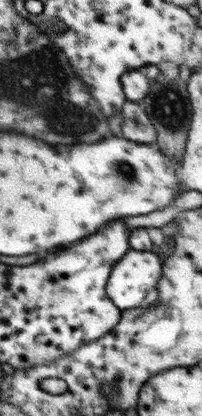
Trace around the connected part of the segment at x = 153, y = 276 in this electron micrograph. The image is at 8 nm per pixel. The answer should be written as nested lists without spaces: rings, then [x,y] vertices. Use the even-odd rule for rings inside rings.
[[[129,248],[112,267],[106,283],[108,298],[122,312],[144,306],[156,290],[162,273],[158,253]]]

